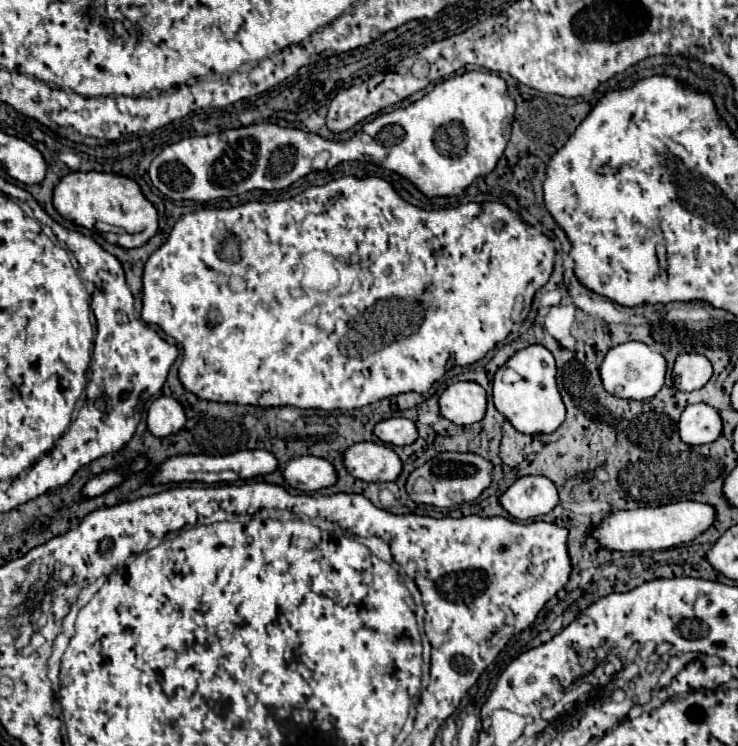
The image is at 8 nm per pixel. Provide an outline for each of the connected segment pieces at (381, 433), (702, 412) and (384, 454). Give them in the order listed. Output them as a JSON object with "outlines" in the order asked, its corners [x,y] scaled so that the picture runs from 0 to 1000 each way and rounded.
{"outlines":[[[[526,560],[518,563],[507,571],[507,582],[523,592],[523,595],[534,595],[534,598],[550,598],[558,595],[566,587],[564,571],[558,563],[553,560]]],[[[959,542],[930,544],[921,558],[921,590],[932,598],[949,598],[967,592],[978,579],[978,563]]],[[[485,592],[469,601],[466,625],[480,641],[493,646],[534,643],[545,630],[545,619],[537,606],[509,592]]]]}

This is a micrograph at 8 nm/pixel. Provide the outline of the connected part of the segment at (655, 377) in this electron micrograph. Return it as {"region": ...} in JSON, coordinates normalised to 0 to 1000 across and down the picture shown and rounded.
{"region":[[[846,458],[827,466],[813,491],[813,507],[818,523],[832,534],[854,534],[854,536],[875,536],[883,534],[900,517],[902,483],[894,472],[886,472],[881,464],[870,458]]]}

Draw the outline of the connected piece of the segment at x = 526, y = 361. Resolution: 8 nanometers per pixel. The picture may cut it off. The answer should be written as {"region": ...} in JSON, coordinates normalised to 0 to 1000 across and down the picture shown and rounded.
{"region":[[[721,461],[678,491],[667,509],[667,534],[672,550],[691,563],[691,568],[707,582],[745,582],[751,579],[767,558],[759,525],[753,520],[753,488],[751,477],[732,461]]]}

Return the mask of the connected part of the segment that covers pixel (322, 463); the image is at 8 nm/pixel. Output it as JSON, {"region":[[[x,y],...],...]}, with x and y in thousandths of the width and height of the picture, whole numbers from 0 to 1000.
{"region":[[[428,611],[396,614],[385,625],[382,638],[393,654],[407,660],[425,660],[425,657],[450,651],[455,646],[453,625],[444,617],[428,614]]]}

